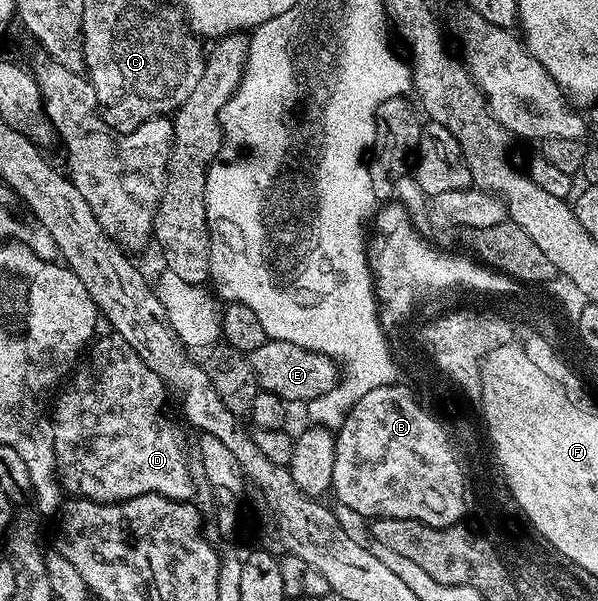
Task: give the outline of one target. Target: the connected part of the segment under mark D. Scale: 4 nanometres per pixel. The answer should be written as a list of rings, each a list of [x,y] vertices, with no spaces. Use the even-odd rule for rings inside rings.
[[[107,336],[100,342],[97,340],[87,350],[78,368],[55,394],[56,406],[51,406],[50,416],[58,480],[69,494],[101,503],[123,501],[126,497],[137,497],[143,493],[157,493],[175,501],[188,501],[194,493],[192,474],[188,471],[184,449],[176,438],[176,429],[164,414],[164,401],[160,398],[161,379],[150,371],[150,367],[146,367],[146,363],[142,363],[126,339]]]

